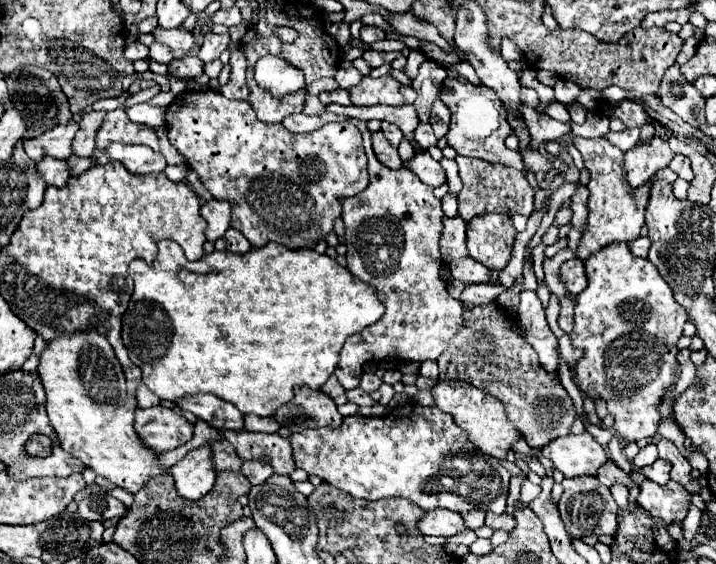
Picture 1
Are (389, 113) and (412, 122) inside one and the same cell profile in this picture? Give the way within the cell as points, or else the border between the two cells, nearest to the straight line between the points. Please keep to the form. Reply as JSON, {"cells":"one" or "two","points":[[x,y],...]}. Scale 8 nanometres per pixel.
{"cells":"one","points":[[400,119]]}

